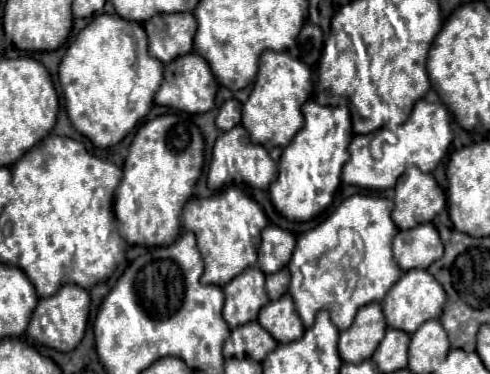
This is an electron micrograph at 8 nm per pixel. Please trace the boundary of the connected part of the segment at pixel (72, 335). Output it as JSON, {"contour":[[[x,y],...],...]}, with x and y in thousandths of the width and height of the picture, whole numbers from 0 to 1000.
{"contour":[[[131,759],[110,791],[82,797],[73,829],[65,834],[65,861],[57,866],[53,898],[73,920],[86,920],[122,941],[143,941],[159,925],[159,914],[176,888],[180,834],[184,834],[180,781],[155,759]]]}

